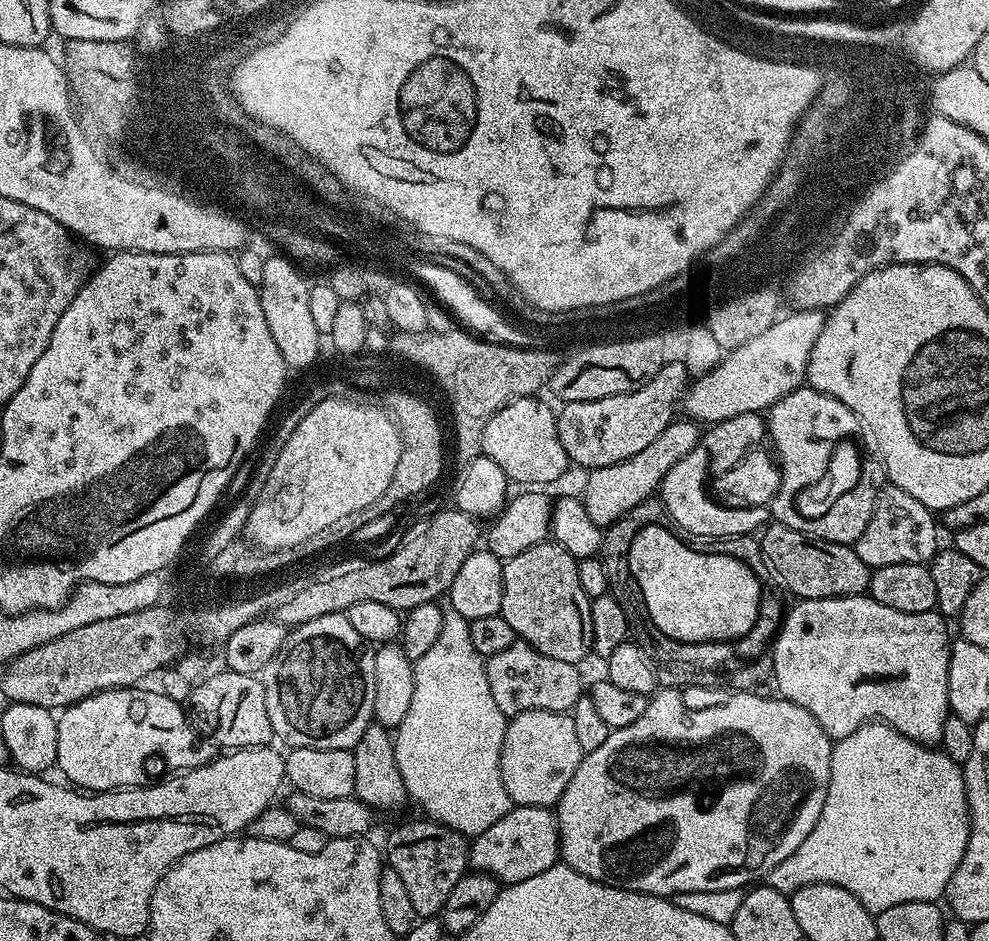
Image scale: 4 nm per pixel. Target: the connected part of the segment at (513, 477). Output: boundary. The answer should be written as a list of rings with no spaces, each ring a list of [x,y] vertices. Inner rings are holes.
[[[523,396],[514,402],[507,404],[490,422],[486,422],[486,430],[482,430],[481,453],[490,458],[499,468],[502,474],[516,486],[548,486],[555,480],[564,476],[564,471],[570,468],[570,461],[566,450],[562,450],[562,441],[558,439],[558,426],[556,425],[556,412],[546,401],[536,396]]]

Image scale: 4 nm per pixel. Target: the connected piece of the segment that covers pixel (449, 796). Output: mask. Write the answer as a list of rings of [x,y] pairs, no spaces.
[[[445,611],[434,646],[414,661],[414,698],[410,698],[410,710],[406,710],[406,718],[402,718],[400,727],[395,729],[394,739],[398,770],[402,770],[402,782],[411,803],[421,804],[428,811],[425,812],[427,819],[437,820],[464,836],[475,838],[490,830],[490,826],[494,826],[494,822],[514,805],[510,794],[506,794],[506,786],[502,786],[500,769],[500,751],[508,720],[490,694],[484,669],[485,657],[474,650],[468,622],[462,614]]]

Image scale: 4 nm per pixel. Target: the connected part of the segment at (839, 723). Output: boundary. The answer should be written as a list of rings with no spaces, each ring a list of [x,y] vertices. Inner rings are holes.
[[[843,596],[800,600],[787,609],[784,622],[771,643],[775,691],[794,706],[802,706],[826,730],[833,741],[854,734],[864,724],[883,722],[919,744],[939,745],[949,718],[948,675],[950,674],[949,621],[933,610],[906,614],[890,610],[871,596]]]

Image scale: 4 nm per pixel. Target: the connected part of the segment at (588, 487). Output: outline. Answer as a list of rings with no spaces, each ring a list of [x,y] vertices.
[[[676,418],[639,454],[633,454],[622,462],[614,462],[614,466],[591,469],[585,475],[588,477],[584,480],[582,493],[586,514],[590,514],[590,522],[594,522],[603,530],[618,518],[622,518],[622,514],[634,510],[634,506],[655,497],[660,483],[666,478],[666,474],[670,474],[670,466],[674,466],[674,462],[686,458],[690,450],[697,448],[701,435],[702,428],[697,421],[691,418]]]

